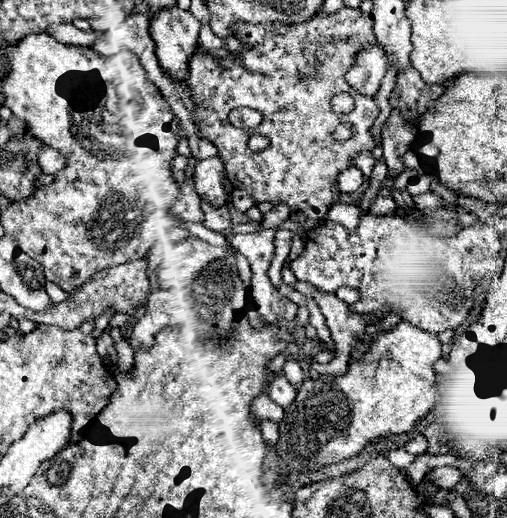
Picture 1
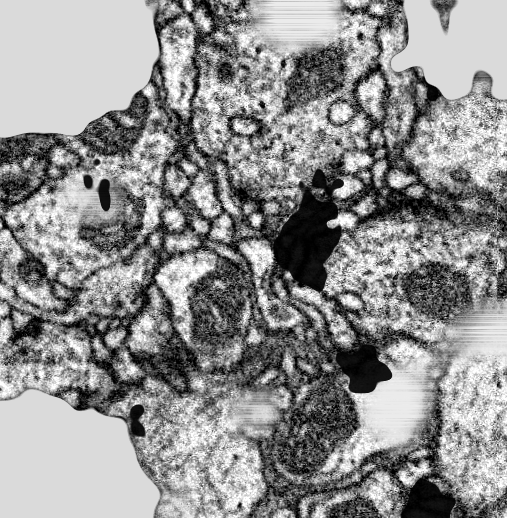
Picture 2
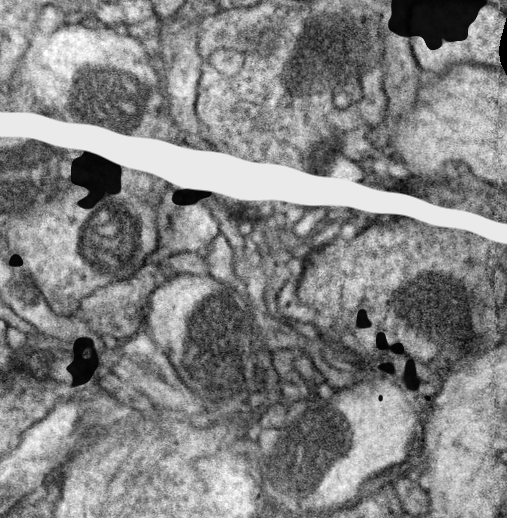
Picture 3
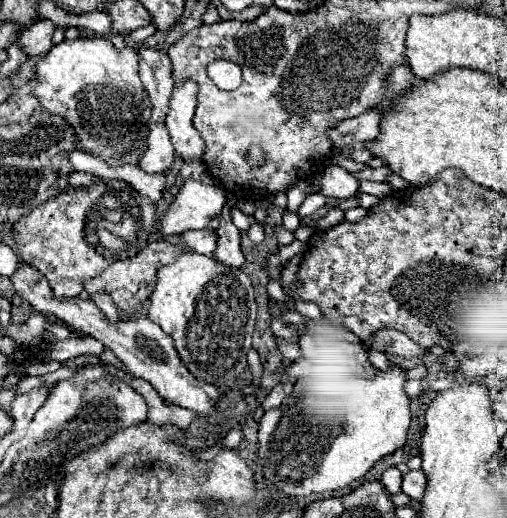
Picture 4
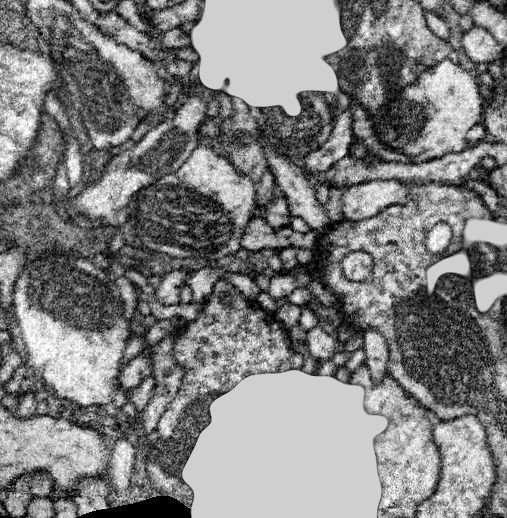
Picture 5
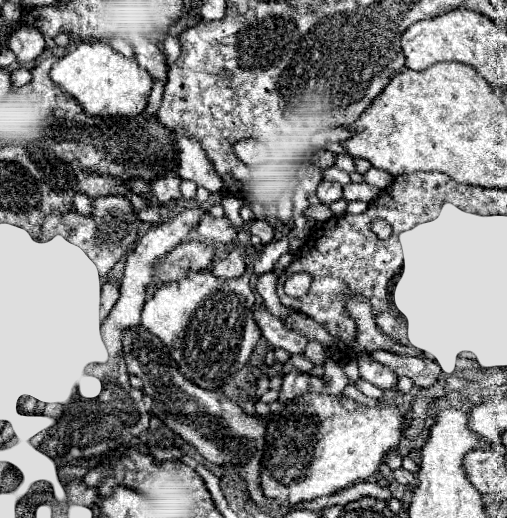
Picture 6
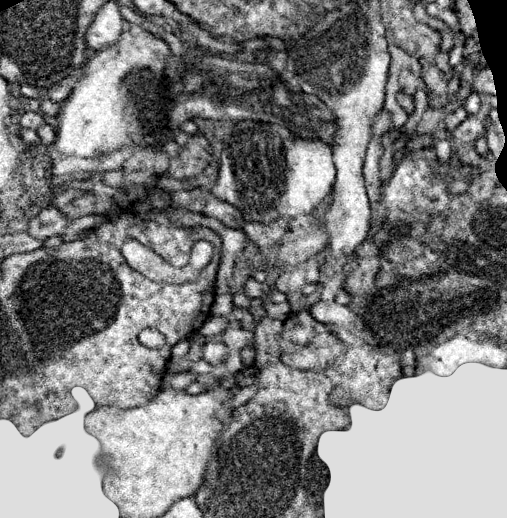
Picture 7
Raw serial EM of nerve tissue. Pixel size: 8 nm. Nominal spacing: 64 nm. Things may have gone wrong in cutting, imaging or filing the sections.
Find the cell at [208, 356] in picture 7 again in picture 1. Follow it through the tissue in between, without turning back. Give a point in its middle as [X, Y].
[350, 179]

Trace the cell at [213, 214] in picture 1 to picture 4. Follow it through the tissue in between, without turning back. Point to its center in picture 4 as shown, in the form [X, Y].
[229, 254]

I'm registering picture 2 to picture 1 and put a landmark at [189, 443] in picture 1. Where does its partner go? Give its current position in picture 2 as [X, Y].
[187, 436]

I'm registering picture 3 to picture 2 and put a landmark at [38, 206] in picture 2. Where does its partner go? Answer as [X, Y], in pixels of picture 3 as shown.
[36, 217]

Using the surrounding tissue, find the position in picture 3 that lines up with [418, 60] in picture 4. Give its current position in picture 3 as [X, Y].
[420, 49]

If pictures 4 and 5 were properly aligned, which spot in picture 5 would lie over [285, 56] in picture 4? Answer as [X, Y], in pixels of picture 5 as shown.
[455, 299]

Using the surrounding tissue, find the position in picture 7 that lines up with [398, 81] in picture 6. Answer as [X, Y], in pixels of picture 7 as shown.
[192, 480]

